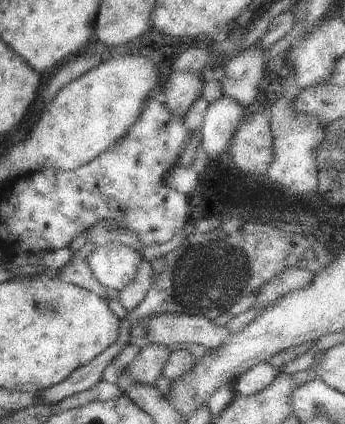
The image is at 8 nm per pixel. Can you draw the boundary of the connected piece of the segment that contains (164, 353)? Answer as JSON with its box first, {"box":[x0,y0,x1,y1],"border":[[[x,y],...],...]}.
{"box":[126,344,170,385],"border":[[[155,344],[139,349],[141,353],[129,363],[126,373],[143,385],[155,385],[155,381],[163,375],[163,367],[170,357],[169,349]]]}

